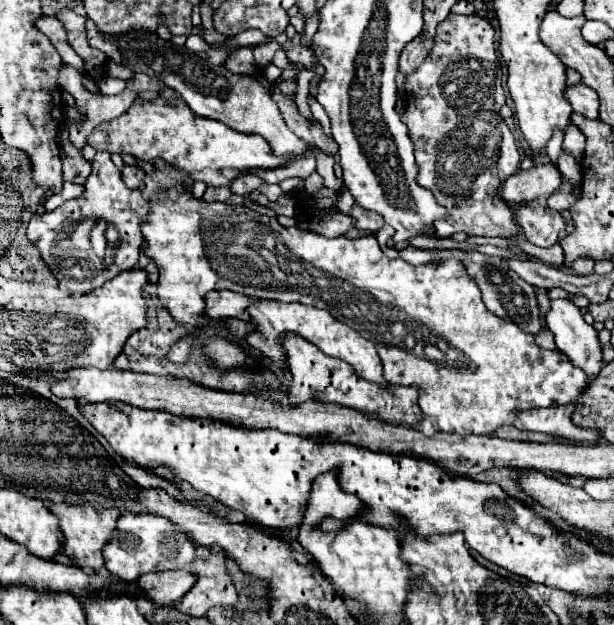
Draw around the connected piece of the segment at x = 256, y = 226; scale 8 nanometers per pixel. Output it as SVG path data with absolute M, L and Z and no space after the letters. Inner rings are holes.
M177 186L171 188L167 194L159 194L151 198L151 206L149 206L149 216L145 218L145 224L141 226L143 236L147 236L147 256L153 258L159 266L159 282L157 282L157 296L161 300L161 304L165 308L169 308L171 316L179 322L179 324L195 324L197 320L195 316L203 314L203 296L209 290L221 290L221 288L231 288L233 292L245 294L249 298L267 298L267 300L279 300L279 302L301 302L307 306L315 306L321 310L327 310L329 314L333 314L337 320L341 320L343 324L351 326L353 330L357 330L361 336L365 336L367 340L371 340L377 348L377 354L381 356L383 362L383 376L387 382L391 384L415 384L419 386L421 394L419 394L419 406L423 410L423 422L415 424L413 428L417 428L419 432L423 432L425 436L431 436L433 432L453 432L453 434L461 434L461 436L469 436L469 434L493 434L497 428L501 426L509 426L513 424L513 420L517 420L519 412L531 410L531 408L543 408L543 406L561 406L561 404L569 404L575 402L577 396L581 396L581 392L587 388L587 376L585 372L581 372L581 368L573 366L571 360L559 352L559 350L545 350L541 346L537 346L537 342L533 340L533 334L521 332L517 328L517 324L507 322L497 318L493 312L489 312L481 300L481 290L477 288L477 284L473 284L473 280L469 280L469 274L465 272L465 266L461 260L445 260L445 264L423 264L423 266L413 266L407 264L401 258L389 258L381 246L377 244L377 240L373 236L367 238L357 238L351 240L347 236L337 236L337 238L327 238L323 234L315 234L315 232L303 232L295 226L281 226L275 218L267 216L267 214L259 214L251 208L241 208L235 206L231 202L205 202L205 200L197 200L191 196L189 190Z

